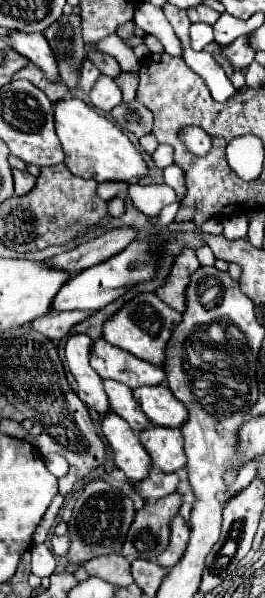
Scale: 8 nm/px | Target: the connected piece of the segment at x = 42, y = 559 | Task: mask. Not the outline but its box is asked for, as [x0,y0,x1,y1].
[31,543,57,577]

